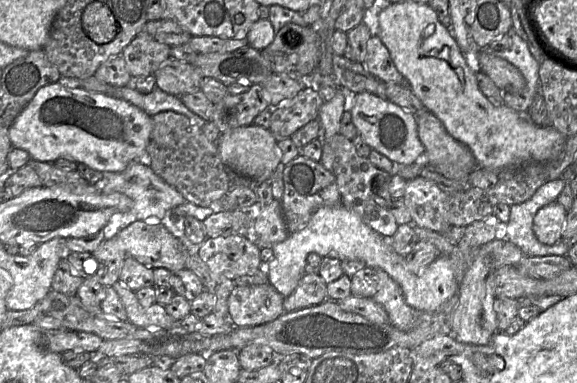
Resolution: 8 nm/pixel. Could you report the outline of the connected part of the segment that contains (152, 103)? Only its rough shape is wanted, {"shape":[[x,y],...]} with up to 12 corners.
{"shape":[[134,86],[115,88],[112,97],[128,101],[151,117],[174,111],[200,129],[204,119],[180,97],[157,87],[142,94]]}

